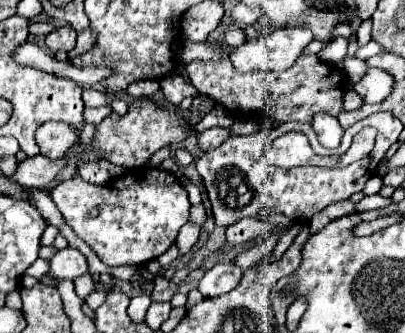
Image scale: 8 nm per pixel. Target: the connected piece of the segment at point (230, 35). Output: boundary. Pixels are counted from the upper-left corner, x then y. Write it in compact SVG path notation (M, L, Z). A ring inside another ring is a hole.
M239 29L229 30L223 36L223 41L232 47L239 47L246 42L246 35Z

